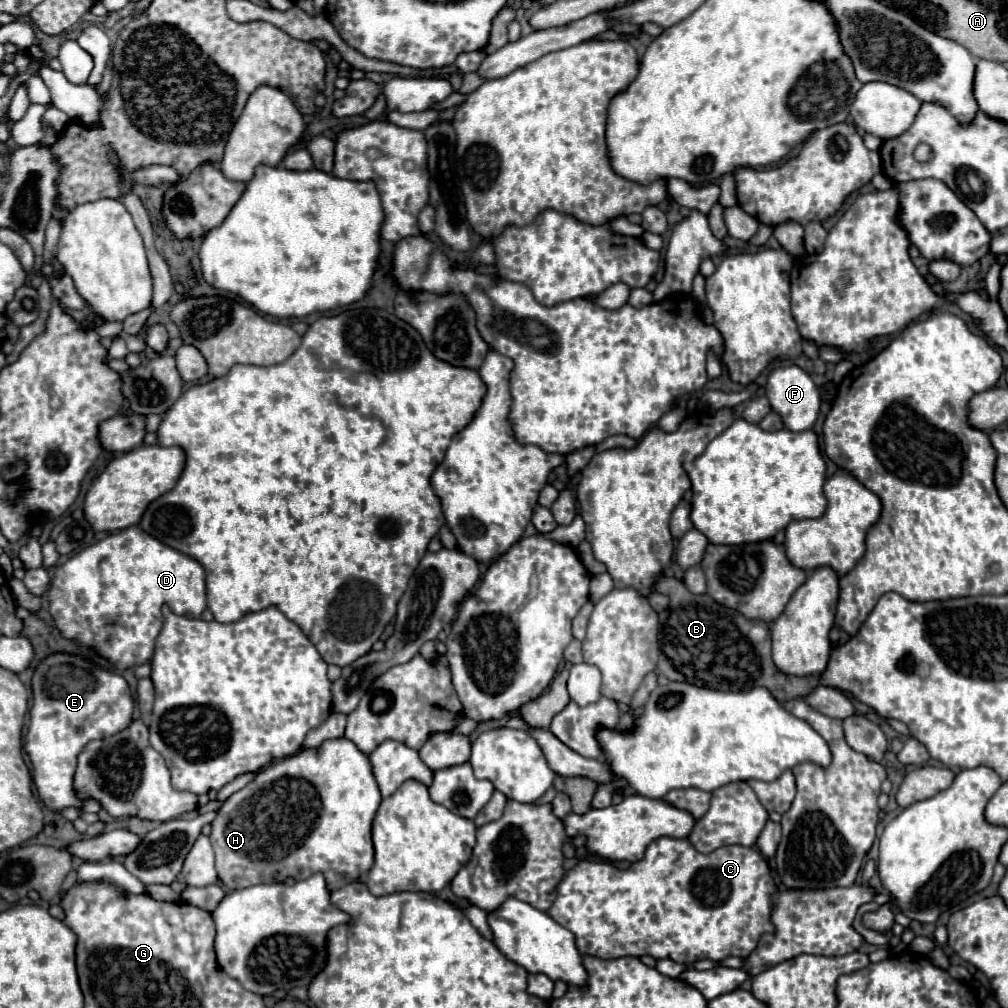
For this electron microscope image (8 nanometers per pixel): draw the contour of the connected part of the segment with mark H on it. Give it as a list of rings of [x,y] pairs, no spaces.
[[[345,737],[327,739],[317,749],[301,749],[299,753],[295,753],[291,757],[277,760],[261,770],[255,779],[243,789],[231,795],[224,802],[221,809],[219,809],[215,821],[211,823],[211,827],[213,827],[213,831],[211,831],[211,845],[213,845],[213,851],[215,851],[215,865],[217,865],[219,879],[221,879],[221,883],[227,889],[233,891],[233,889],[251,887],[251,885],[257,885],[257,883],[283,883],[287,877],[293,877],[295,881],[301,881],[301,879],[307,879],[313,873],[319,873],[321,871],[325,875],[327,887],[331,891],[341,889],[343,885],[349,885],[351,881],[359,879],[359,875],[365,877],[367,875],[367,869],[371,869],[371,865],[373,865],[375,851],[373,851],[373,841],[371,841],[371,821],[375,819],[375,813],[377,813],[377,807],[379,807],[381,801],[383,801],[383,797],[379,793],[379,785],[375,781],[375,775],[373,775],[373,767],[371,767],[369,757],[363,751],[359,751],[353,741],[347,741]]]

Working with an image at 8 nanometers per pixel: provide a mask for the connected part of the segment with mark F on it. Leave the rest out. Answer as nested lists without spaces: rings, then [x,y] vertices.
[[[797,365],[775,367],[767,375],[765,395],[767,395],[773,411],[777,411],[783,417],[783,423],[787,429],[805,431],[805,429],[813,427],[817,413],[819,413],[819,405],[821,405],[821,395],[819,395],[819,387],[811,381],[811,377],[801,367],[797,367]]]

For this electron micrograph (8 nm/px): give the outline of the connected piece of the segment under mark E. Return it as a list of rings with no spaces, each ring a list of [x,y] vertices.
[[[53,653],[45,657],[43,663],[37,665],[33,673],[33,707],[29,713],[29,731],[25,739],[25,751],[29,753],[29,759],[33,765],[33,781],[35,781],[37,793],[51,811],[61,811],[65,807],[81,807],[85,803],[85,799],[77,797],[73,787],[77,757],[85,749],[85,745],[93,739],[113,737],[115,733],[131,725],[135,701],[129,691],[129,685],[121,679],[123,679],[121,675],[101,669],[81,655]]]

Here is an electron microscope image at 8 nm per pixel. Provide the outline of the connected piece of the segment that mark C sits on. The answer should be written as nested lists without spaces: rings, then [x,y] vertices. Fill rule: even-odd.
[[[659,837],[647,847],[645,857],[625,871],[605,861],[579,861],[557,885],[555,901],[547,913],[575,935],[575,945],[581,955],[599,959],[651,955],[655,959],[671,957],[677,963],[701,959],[721,961],[725,957],[747,957],[757,947],[759,937],[773,931],[769,917],[771,895],[775,891],[777,885],[767,859],[755,847],[729,845],[703,855],[689,839]]]

